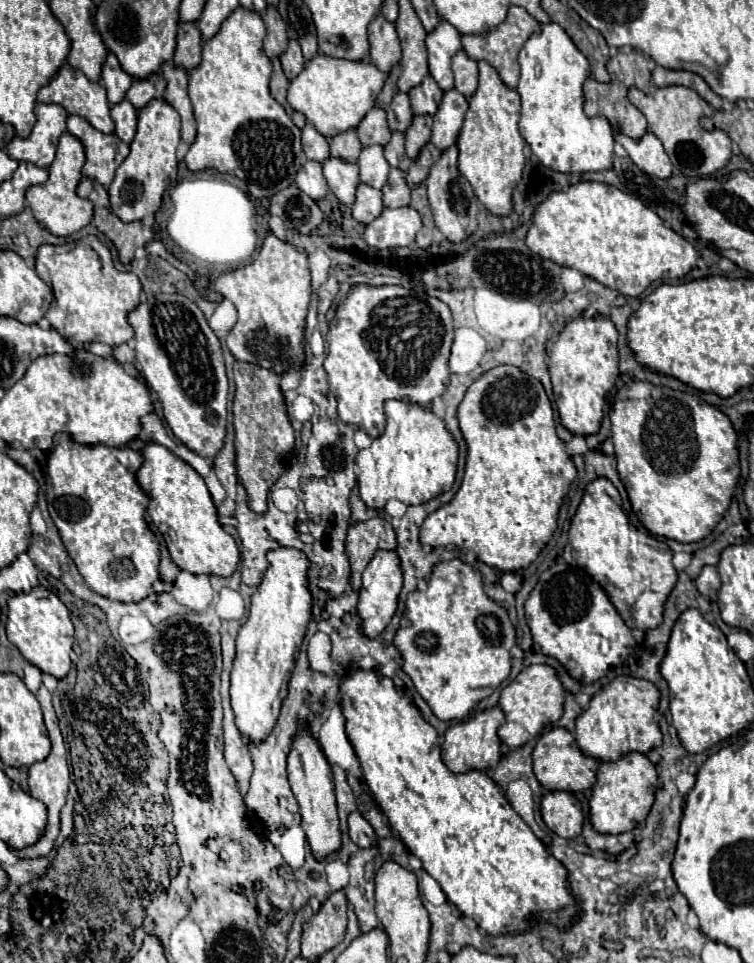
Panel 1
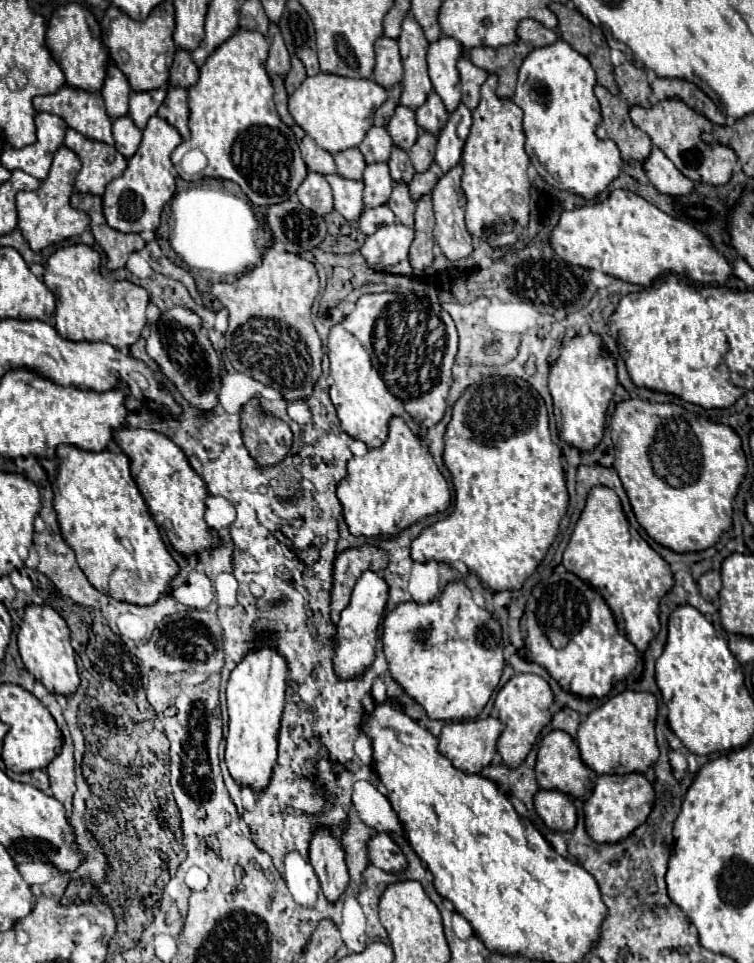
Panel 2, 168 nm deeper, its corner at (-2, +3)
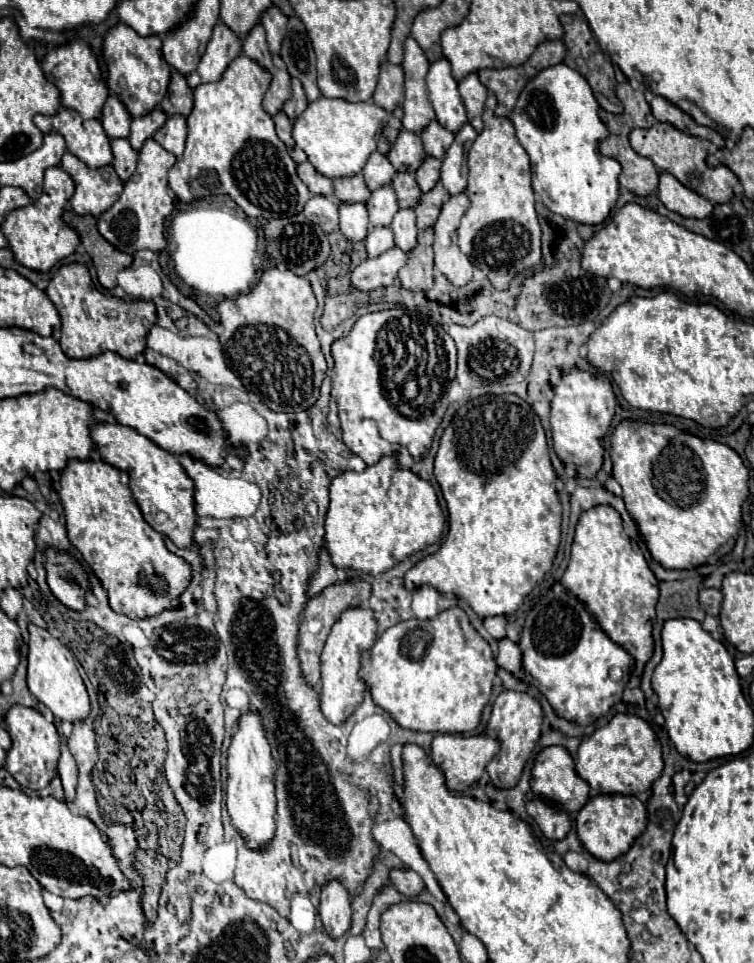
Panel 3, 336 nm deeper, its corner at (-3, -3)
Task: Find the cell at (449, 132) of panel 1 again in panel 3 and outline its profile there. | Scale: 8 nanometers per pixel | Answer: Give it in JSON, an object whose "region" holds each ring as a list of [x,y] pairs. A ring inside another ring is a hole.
{"region":[[[465,123],[459,129],[459,133],[455,133],[455,141],[451,143],[443,157],[441,181],[451,195],[461,193],[467,187],[467,151],[475,137],[477,131],[471,127],[471,123]]]}

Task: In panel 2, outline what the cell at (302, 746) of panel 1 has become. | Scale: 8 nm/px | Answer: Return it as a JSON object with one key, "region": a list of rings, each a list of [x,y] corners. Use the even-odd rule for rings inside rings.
{"region":[[[316,831],[310,843],[310,865],[322,881],[322,893],[330,903],[336,903],[348,883],[348,869],[344,861],[344,849],[338,839],[334,839],[328,831]]]}

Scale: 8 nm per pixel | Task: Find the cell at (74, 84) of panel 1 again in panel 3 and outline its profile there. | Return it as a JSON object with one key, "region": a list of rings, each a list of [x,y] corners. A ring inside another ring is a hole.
{"region":[[[61,107],[55,115],[35,115],[35,125],[47,133],[55,129],[67,141],[67,149],[89,167],[103,167],[113,161],[111,139],[99,119],[83,119],[75,109]]]}

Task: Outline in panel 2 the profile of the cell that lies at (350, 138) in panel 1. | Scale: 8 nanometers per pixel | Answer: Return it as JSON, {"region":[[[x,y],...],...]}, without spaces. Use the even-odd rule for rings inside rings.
{"region":[[[350,149],[350,151],[340,151],[338,155],[334,155],[336,167],[338,167],[338,175],[344,179],[352,179],[352,181],[362,181],[366,163],[362,159],[362,153],[358,149]]]}

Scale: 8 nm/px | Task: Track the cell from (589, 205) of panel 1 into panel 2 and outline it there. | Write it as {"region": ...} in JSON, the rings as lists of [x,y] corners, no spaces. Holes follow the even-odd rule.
{"region":[[[624,189],[612,191],[612,195],[604,203],[592,203],[576,207],[574,211],[564,211],[558,227],[552,231],[550,243],[554,251],[558,251],[558,255],[562,255],[562,259],[566,259],[568,263],[586,269],[598,269],[616,279],[636,285],[650,285],[662,273],[674,273],[696,283],[724,283],[732,277],[732,265],[722,253],[712,247],[712,241],[702,231],[698,231],[690,223],[666,215],[640,195],[634,195],[632,191]]]}

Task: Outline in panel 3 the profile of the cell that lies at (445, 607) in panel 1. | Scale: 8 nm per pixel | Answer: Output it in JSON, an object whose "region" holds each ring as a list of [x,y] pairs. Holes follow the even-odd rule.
{"region":[[[461,607],[445,609],[427,621],[401,621],[389,627],[375,645],[361,655],[361,677],[373,701],[401,727],[413,731],[473,731],[481,721],[481,711],[491,697],[497,675],[497,663],[489,643],[469,623]]]}

